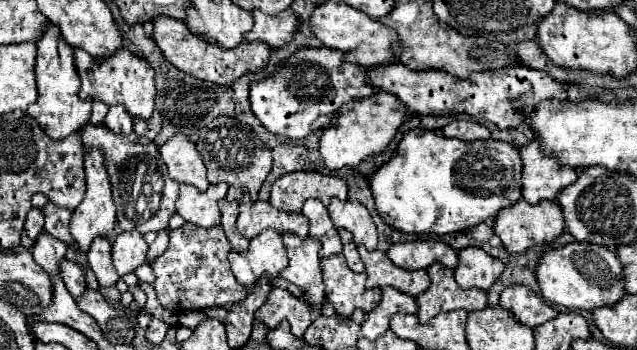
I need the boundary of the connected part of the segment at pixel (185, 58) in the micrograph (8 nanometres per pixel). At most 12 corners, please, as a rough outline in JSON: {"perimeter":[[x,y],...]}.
{"perimeter":[[155,21],[153,39],[177,69],[229,87],[269,63],[267,43],[219,49],[183,21]]}

